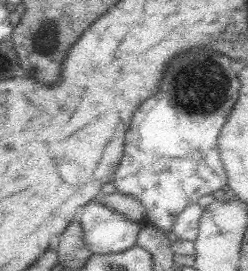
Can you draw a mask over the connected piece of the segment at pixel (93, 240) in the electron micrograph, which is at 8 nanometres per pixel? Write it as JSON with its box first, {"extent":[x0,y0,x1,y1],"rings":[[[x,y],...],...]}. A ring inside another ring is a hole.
{"extent":[79,201,141,254],"rings":[[[91,201],[86,206],[86,211],[80,216],[79,222],[83,229],[84,242],[93,254],[124,252],[137,244],[141,229],[140,223],[128,220],[122,213],[97,201]]]}

